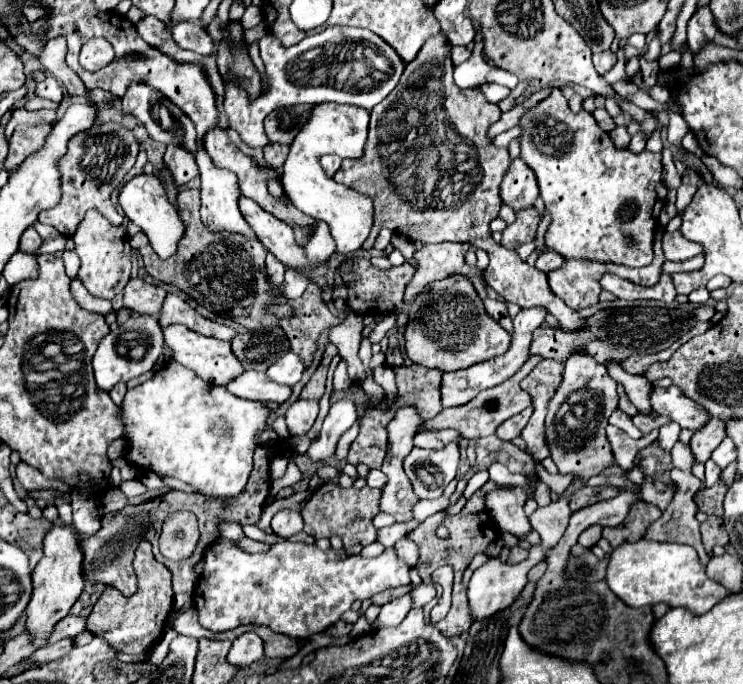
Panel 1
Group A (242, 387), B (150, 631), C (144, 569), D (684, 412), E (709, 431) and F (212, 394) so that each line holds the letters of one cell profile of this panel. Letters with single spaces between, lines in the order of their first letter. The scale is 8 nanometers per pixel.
A
B C
D
E
F

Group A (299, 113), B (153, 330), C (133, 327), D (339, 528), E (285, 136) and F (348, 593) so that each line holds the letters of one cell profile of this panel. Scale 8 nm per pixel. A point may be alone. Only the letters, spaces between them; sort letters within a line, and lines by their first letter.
A E
B C
D
F

